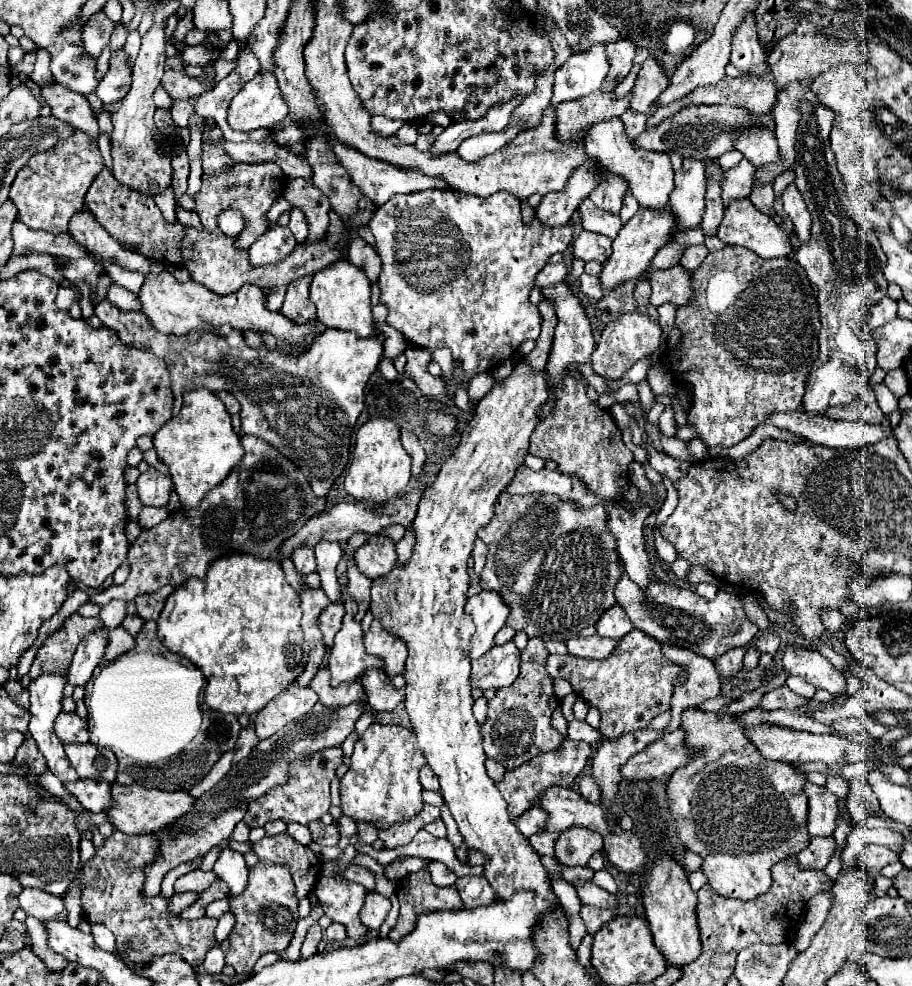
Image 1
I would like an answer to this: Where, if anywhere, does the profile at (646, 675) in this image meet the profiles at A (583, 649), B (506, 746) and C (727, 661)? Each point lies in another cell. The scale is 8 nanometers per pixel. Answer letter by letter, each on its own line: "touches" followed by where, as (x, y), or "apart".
A: touches (595, 659)
B: touches (547, 669)
C: apart

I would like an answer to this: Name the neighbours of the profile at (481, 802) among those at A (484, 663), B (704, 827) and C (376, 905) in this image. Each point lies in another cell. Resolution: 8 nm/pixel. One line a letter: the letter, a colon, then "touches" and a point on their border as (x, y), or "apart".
A: touches (470, 674)
B: apart
C: apart

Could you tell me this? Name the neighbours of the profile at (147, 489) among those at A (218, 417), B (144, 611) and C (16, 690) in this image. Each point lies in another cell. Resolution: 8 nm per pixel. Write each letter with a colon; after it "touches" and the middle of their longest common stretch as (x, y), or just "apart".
A: touches (171, 480)
B: apart
C: apart

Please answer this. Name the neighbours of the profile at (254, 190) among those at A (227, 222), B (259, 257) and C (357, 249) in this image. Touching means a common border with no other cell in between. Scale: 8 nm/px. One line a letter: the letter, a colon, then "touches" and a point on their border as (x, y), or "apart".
A: touches (239, 212)
B: touches (258, 236)
C: apart

